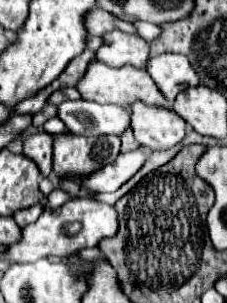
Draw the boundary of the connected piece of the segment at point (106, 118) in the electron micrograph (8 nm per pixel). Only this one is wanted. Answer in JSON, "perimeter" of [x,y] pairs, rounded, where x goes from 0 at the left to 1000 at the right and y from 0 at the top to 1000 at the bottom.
{"perimeter":[[[286,330],[260,343],[251,383],[322,442],[357,449],[533,449],[568,422],[568,370],[533,350],[436,343],[410,330]]]}

